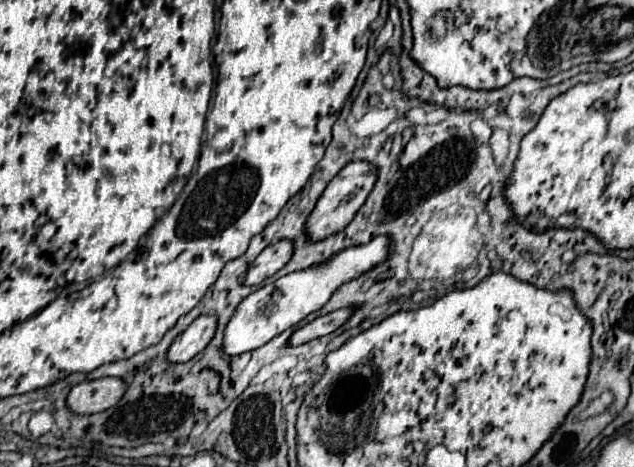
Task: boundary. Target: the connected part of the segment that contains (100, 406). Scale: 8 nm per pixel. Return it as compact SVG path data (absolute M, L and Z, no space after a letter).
M120 378L86 380L68 392L66 404L74 414L96 414L114 406L122 398L124 390L126 386Z

